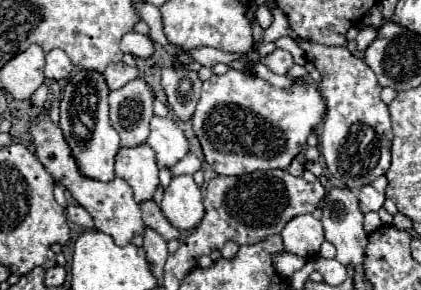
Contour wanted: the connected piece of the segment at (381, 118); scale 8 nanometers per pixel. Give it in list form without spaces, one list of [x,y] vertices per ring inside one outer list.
[[[296,38],[310,60],[320,72],[318,90],[326,100],[326,120],[322,126],[322,144],[326,166],[338,184],[358,192],[362,186],[372,184],[378,176],[390,168],[390,146],[392,146],[392,120],[388,106],[380,100],[380,84],[374,72],[364,60],[356,58],[346,46],[332,48],[316,42]]]

